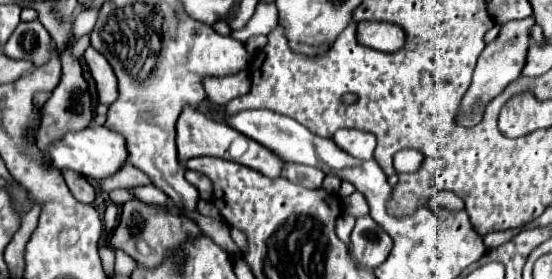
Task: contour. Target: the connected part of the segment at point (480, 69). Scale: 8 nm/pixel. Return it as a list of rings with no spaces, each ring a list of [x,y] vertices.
[[[526,18],[526,20],[512,20],[512,22],[506,22],[502,24],[500,28],[500,34],[496,36],[494,42],[490,42],[484,52],[480,54],[478,58],[478,66],[474,70],[474,76],[472,76],[472,84],[470,88],[466,90],[464,98],[462,98],[462,104],[460,104],[460,112],[456,116],[456,122],[460,126],[476,126],[480,120],[482,120],[482,114],[484,114],[484,108],[490,100],[494,100],[512,80],[516,80],[520,76],[520,70],[526,62],[526,52],[528,52],[528,32],[530,32],[530,26],[534,24],[534,18]]]

